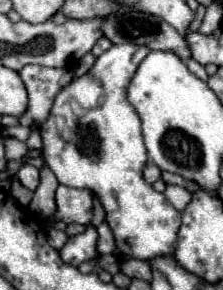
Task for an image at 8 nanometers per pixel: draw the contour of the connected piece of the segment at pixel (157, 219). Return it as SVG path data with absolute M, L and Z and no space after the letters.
M113 45L101 53L95 65L81 77L73 77L55 97L53 109L45 123L41 123L43 137L43 161L55 173L57 181L65 187L89 189L101 201L107 225L115 237L115 253L119 259L139 259L151 261L155 257L171 257L175 251L177 231L181 225L181 213L165 199L163 193L157 193L145 179L143 169L147 163L147 149L141 133L141 119L127 101L127 87L133 79L139 63L149 53L143 45Z

